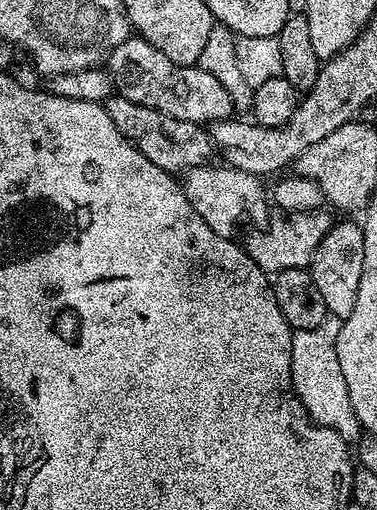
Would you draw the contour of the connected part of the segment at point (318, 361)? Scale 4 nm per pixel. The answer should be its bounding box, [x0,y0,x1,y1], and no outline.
[291,317,357,440]

